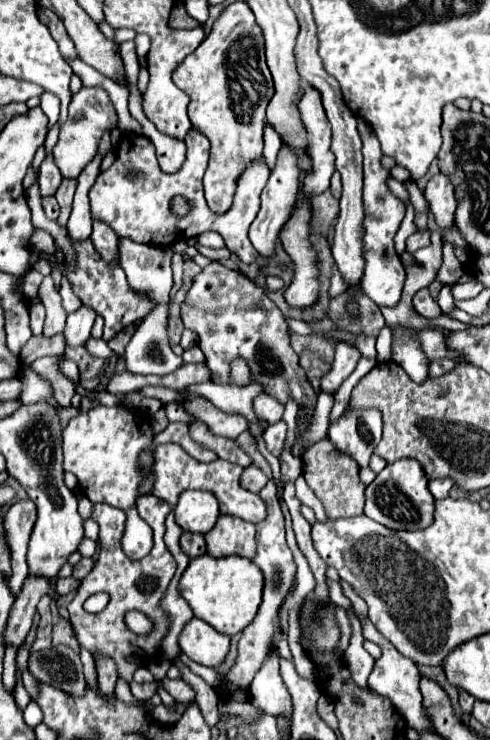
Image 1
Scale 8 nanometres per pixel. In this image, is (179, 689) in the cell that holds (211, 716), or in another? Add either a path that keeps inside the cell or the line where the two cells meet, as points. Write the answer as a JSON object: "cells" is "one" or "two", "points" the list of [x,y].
{"cells":"two","points":[[182,679],[186,680],[195,689],[196,698],[194,703]]}

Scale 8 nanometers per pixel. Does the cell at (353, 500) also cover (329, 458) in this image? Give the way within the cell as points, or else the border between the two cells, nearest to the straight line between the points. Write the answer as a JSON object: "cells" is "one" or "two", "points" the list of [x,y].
{"cells":"one","points":[[345,480]]}

